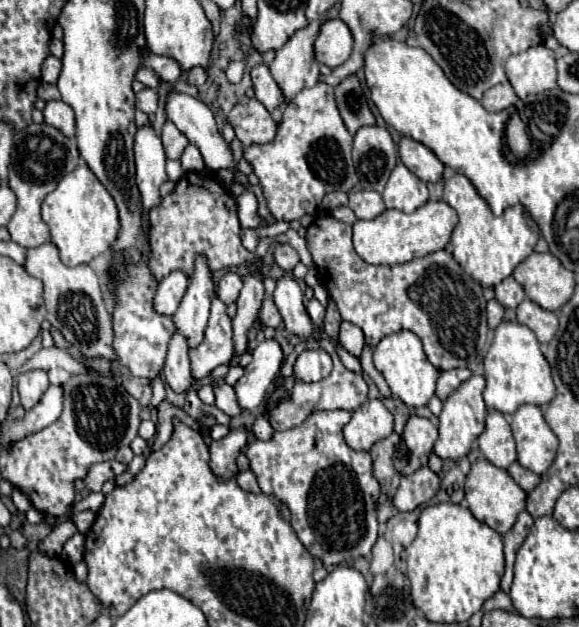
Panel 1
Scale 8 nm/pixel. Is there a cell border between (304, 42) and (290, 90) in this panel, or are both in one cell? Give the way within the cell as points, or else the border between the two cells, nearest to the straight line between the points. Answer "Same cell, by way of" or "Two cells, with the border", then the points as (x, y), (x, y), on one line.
Same cell, by way of (295, 66)

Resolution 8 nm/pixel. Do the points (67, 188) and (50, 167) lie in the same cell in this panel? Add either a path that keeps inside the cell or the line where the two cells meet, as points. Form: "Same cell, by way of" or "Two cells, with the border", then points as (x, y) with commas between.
Two cells, with the border (51, 242), (49, 227), (44, 223), (41, 216), (42, 203), (56, 189), (60, 179), (66, 173), (74, 171), (81, 162)

